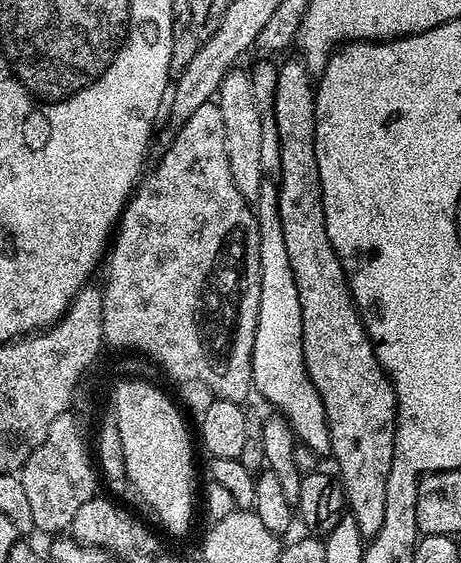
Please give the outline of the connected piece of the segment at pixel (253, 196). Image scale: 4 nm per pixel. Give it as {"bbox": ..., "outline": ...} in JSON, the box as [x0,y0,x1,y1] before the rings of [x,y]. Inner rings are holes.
{"bbox":[215,69,263,203],"outline":[[[230,69],[221,86],[217,90],[215,104],[221,109],[223,116],[223,132],[225,133],[225,147],[227,148],[227,164],[231,164],[231,180],[235,180],[235,188],[249,203],[256,203],[259,188],[263,188],[263,173],[261,162],[261,133],[263,127],[259,125],[259,112],[255,108],[255,100],[251,96],[251,80],[243,69]]]}

